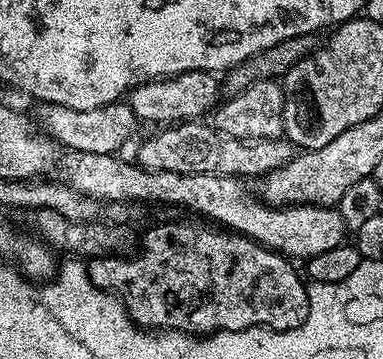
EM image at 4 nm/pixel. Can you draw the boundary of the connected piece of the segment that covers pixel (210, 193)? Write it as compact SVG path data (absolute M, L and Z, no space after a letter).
M70 151L60 161L61 180L80 191L80 195L88 195L103 203L160 201L164 205L179 205L182 209L191 209L202 216L199 218L227 231L241 233L243 237L249 237L265 249L273 249L287 259L309 259L320 255L320 251L332 251L332 247L347 240L348 230L344 219L340 219L337 208L328 205L267 205L253 192L250 194L242 186L245 184L236 177L221 177L211 173L152 171L130 161L113 153L96 155Z

